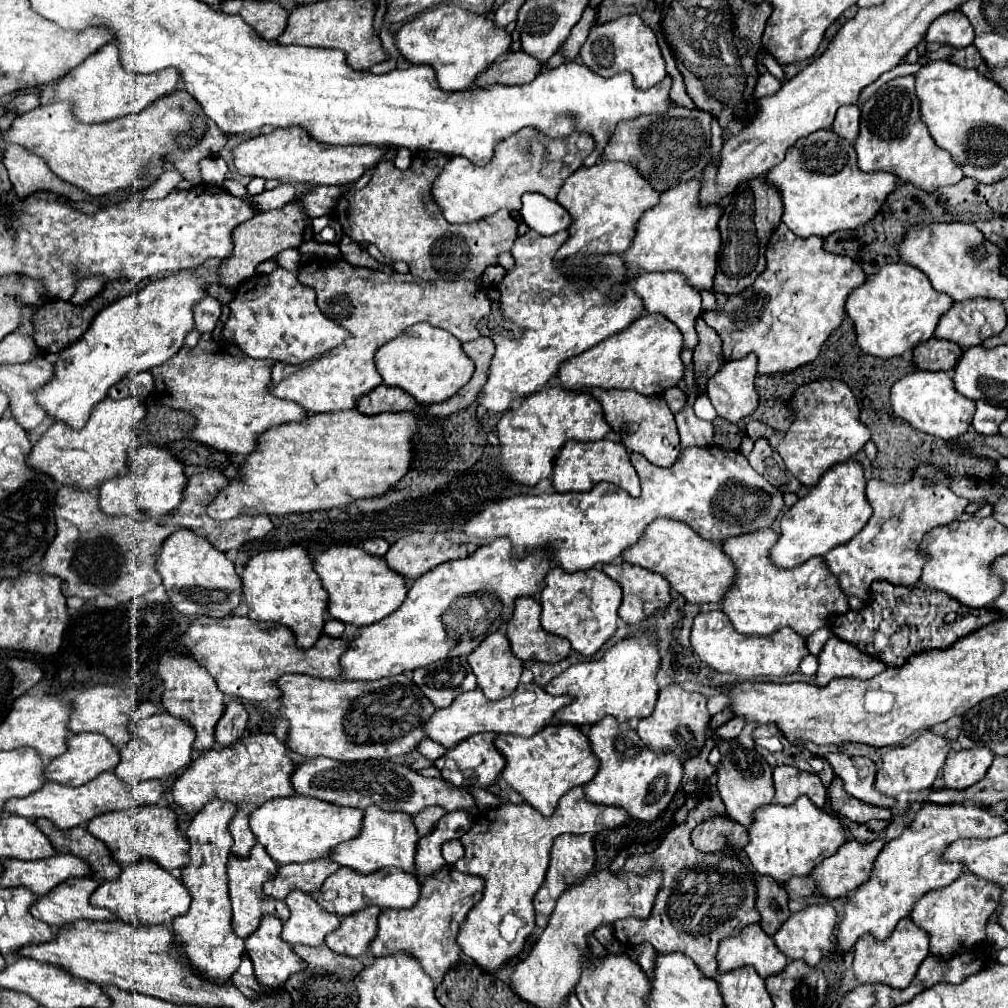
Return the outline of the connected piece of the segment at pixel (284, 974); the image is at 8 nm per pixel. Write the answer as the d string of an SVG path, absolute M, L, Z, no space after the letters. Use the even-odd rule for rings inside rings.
M263 915L259 927L245 939L245 949L253 961L257 981L271 989L281 987L293 973L305 969L303 959L283 943L281 925L283 923L275 915Z

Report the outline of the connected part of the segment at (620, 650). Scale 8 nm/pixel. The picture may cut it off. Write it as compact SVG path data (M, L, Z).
M641 631L615 643L599 661L585 661L571 665L559 677L555 677L545 687L545 691L551 695L573 697L571 705L555 713L555 719L561 723L573 723L579 727L585 723L593 725L601 721L605 715L613 715L619 721L629 721L633 717L643 719L651 715L657 703L659 685L655 681L655 675L659 667L661 667L659 639L655 631Z

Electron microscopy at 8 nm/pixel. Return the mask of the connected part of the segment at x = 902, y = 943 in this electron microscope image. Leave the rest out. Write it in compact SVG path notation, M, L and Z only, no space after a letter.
M905 917L897 923L895 931L879 941L873 935L863 935L859 939L859 943L855 943L855 959L853 959L853 971L855 971L855 979L859 983L885 983L897 989L907 987L921 961L929 955L929 937L925 929L919 929L919 925L915 925L913 919Z

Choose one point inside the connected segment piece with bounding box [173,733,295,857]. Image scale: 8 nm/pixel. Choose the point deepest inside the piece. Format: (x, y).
(256, 769)

